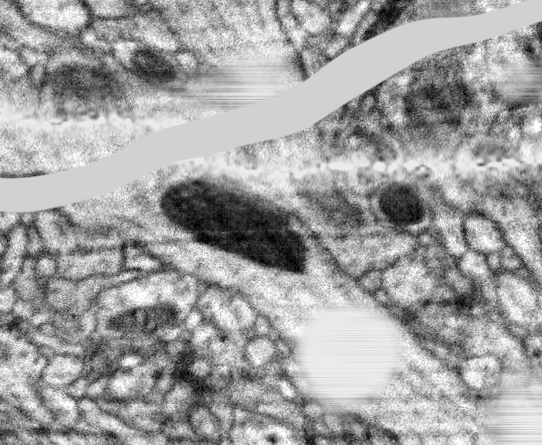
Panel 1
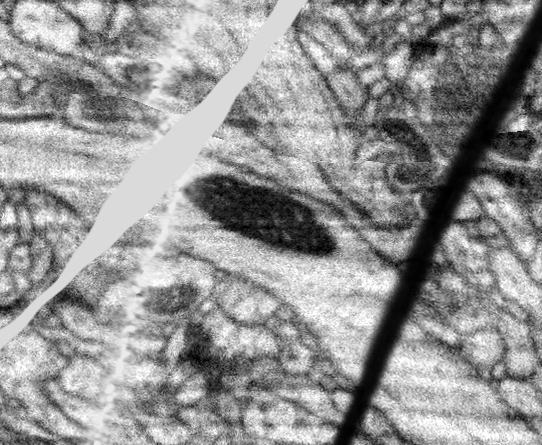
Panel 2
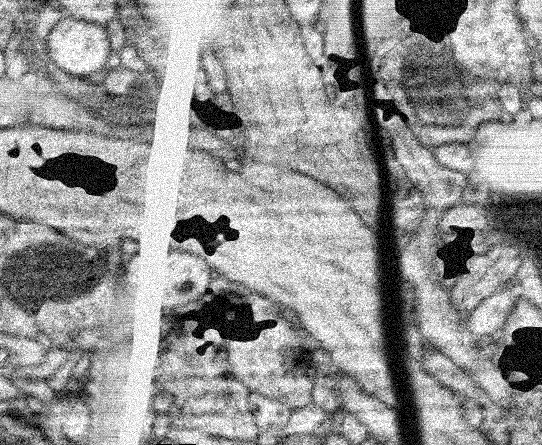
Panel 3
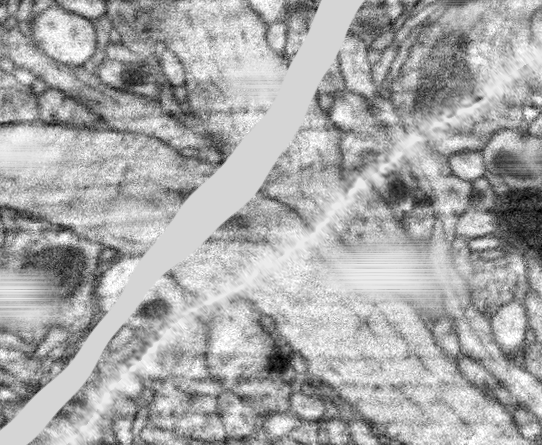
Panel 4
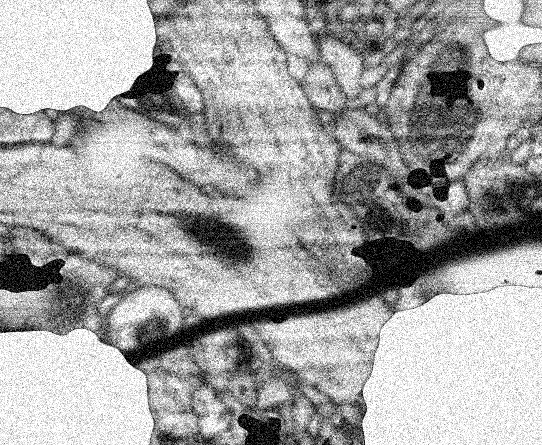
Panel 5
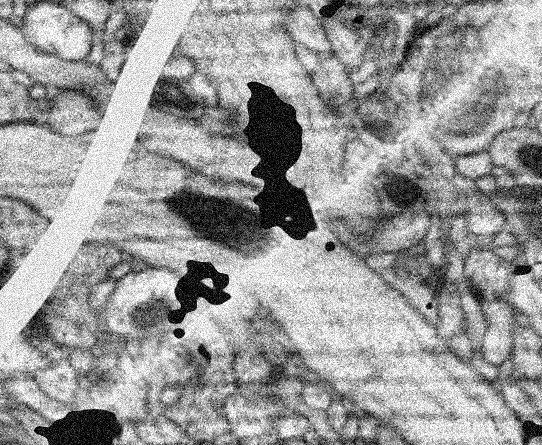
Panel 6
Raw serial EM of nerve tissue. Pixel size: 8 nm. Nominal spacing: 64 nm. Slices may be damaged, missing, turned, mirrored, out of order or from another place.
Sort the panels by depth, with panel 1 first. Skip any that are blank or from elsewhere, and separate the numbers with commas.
1, 2, 6, 5, 4, 3

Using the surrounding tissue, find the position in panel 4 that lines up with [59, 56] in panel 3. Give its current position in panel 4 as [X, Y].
[49, 48]

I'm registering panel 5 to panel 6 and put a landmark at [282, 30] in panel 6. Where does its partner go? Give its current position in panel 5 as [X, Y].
[274, 38]

